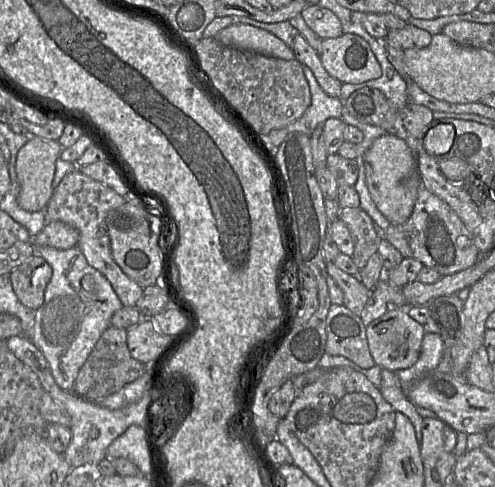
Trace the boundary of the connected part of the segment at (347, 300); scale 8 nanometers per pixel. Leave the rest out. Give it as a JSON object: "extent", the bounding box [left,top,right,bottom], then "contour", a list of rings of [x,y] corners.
{"extent":[326,262,371,317],"contour":[[[333,262],[326,263],[326,269],[339,288],[343,292],[343,305],[354,315],[361,317],[361,314],[369,301],[371,291],[367,289],[359,277],[350,275],[334,265]]]}

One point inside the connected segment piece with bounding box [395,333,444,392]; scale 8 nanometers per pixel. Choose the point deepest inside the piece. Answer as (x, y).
(431, 353)

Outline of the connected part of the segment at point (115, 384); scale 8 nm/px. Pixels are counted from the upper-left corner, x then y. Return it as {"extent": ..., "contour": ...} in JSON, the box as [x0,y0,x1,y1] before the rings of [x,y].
{"extent":[72,326,147,401],"contour":[[[110,326],[80,369],[72,392],[88,401],[100,401],[141,377],[147,372],[147,366],[131,356],[127,346],[127,330]]]}

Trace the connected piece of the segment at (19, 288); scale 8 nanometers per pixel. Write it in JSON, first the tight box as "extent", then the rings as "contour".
{"extent":[8,255,52,311],"contour":[[[34,255],[16,267],[8,277],[18,300],[36,311],[44,302],[45,289],[52,272],[44,258]]]}

